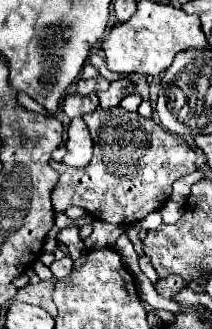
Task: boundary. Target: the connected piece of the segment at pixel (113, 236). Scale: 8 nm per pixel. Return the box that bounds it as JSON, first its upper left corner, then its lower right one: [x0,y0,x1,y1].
[83,219,125,249]

